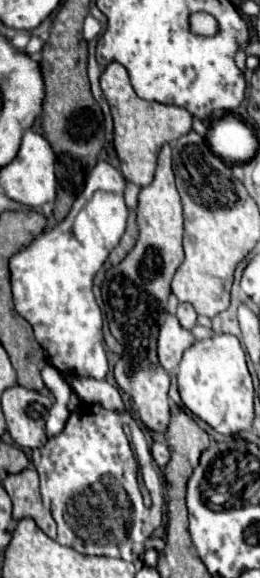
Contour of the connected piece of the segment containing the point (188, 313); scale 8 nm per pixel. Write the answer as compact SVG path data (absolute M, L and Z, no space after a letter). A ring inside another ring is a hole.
M180 304L178 312L176 312L176 318L182 324L182 328L186 328L186 330L190 330L196 324L196 312L190 304Z

